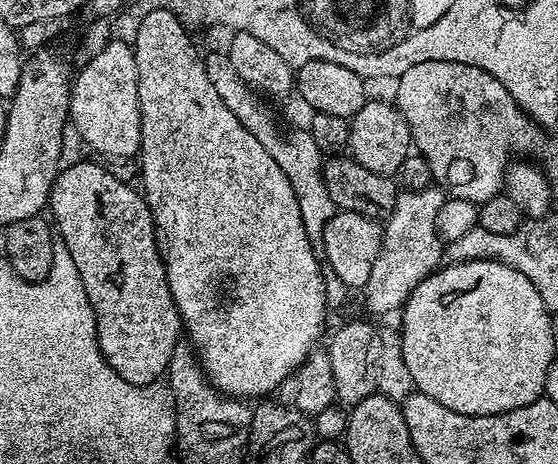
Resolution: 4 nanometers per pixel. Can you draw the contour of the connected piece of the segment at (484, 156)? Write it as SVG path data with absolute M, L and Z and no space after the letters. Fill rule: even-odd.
M447 60L418 62L403 72L395 84L394 103L408 124L415 151L428 163L433 181L444 180L443 187L449 197L483 202L501 195L501 189L505 187L504 159L508 152L532 152L540 140L541 129L537 121L521 109L520 103L505 90L498 78L494 78L494 74L478 66L466 62L450 64Z

